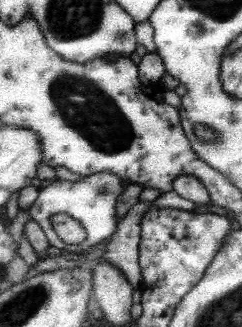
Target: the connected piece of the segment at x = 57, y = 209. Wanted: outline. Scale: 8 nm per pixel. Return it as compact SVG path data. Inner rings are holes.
M110 171L87 176L77 182L57 179L47 187L39 189L38 198L27 210L30 212L31 219L36 219L44 229L51 246L66 249L72 252L73 257L76 257L90 251L91 247L101 243L103 239L111 238L117 231L119 223L116 216L117 199L127 189L127 183ZM57 213L64 213L78 219L88 231L88 238L79 245L65 243L54 230L51 221L51 217Z

